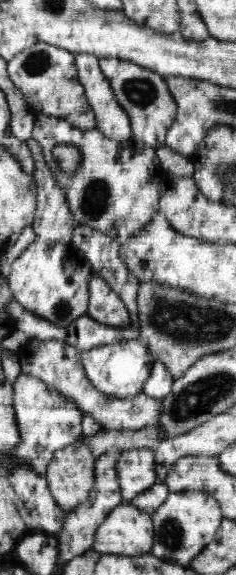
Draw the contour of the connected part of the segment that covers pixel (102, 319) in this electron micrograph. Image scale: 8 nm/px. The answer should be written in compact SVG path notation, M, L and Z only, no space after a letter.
M95 273L87 274L87 288L89 288L90 319L112 327L130 326L129 310L121 301L120 296L104 279L101 279L101 276Z

